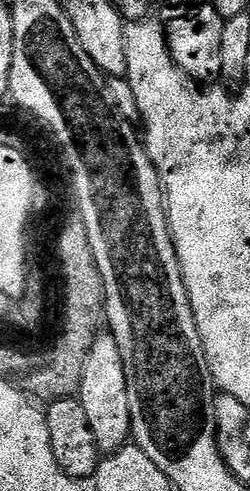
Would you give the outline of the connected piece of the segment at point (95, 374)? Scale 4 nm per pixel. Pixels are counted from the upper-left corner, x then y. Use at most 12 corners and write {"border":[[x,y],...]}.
{"border":[[96,335],[79,400],[101,455],[132,436],[118,340]]}

